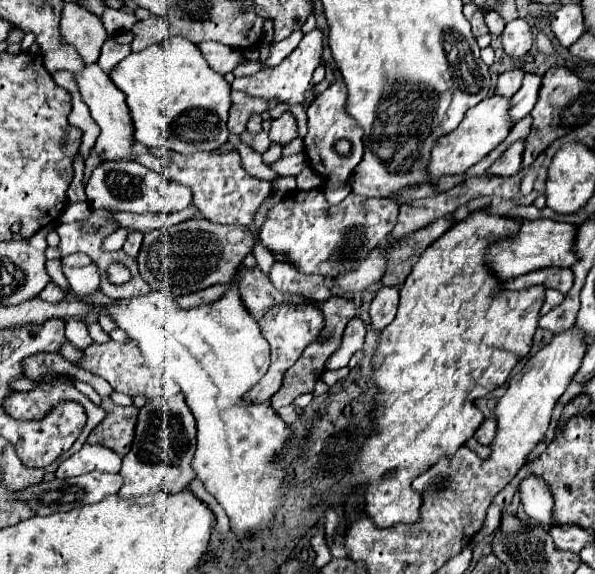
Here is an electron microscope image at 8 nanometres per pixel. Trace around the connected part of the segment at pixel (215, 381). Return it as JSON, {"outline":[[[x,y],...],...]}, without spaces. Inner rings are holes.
{"outline":[[[237,277],[233,279],[231,289],[215,303],[201,305],[193,309],[181,309],[173,297],[163,291],[151,291],[147,295],[119,299],[115,305],[103,305],[119,329],[123,329],[131,339],[141,345],[143,357],[159,367],[163,373],[173,377],[181,387],[189,409],[197,419],[197,451],[193,459],[193,469],[197,479],[205,483],[207,491],[219,501],[231,519],[231,527],[237,535],[245,535],[253,527],[263,527],[273,521],[275,509],[281,505],[283,491],[289,487],[285,483],[285,473],[277,469],[273,457],[283,449],[285,441],[291,435],[291,429],[285,421],[275,417],[277,413],[269,403],[249,403],[243,401],[243,393],[253,387],[253,381],[259,381],[269,367],[269,345],[263,339],[257,321],[243,309],[243,301],[237,289]]]}

